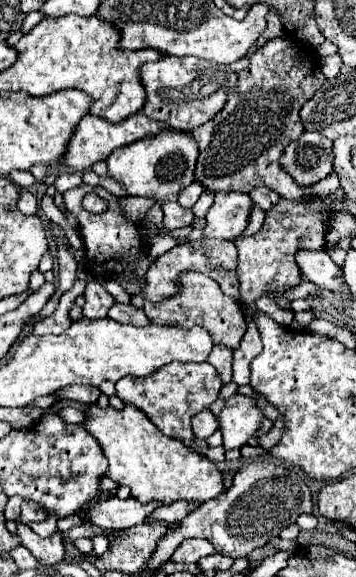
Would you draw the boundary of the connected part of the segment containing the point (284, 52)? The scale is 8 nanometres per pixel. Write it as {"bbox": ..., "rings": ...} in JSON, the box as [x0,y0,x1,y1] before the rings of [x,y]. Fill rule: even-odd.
{"bbox":[190,38,340,200],"rings":[[[274,38],[256,50],[250,66],[238,74],[238,86],[230,92],[226,108],[214,116],[214,120],[190,132],[200,150],[194,176],[204,190],[250,192],[256,186],[266,186],[280,196],[298,200],[312,194],[333,194],[340,188],[339,179],[333,174],[311,187],[300,186],[280,166],[284,148],[304,132],[298,114],[300,108],[326,82],[320,64],[314,64],[314,60],[302,64],[302,68],[294,68],[294,60],[290,60],[294,48],[300,48],[300,44],[286,38]]]}

